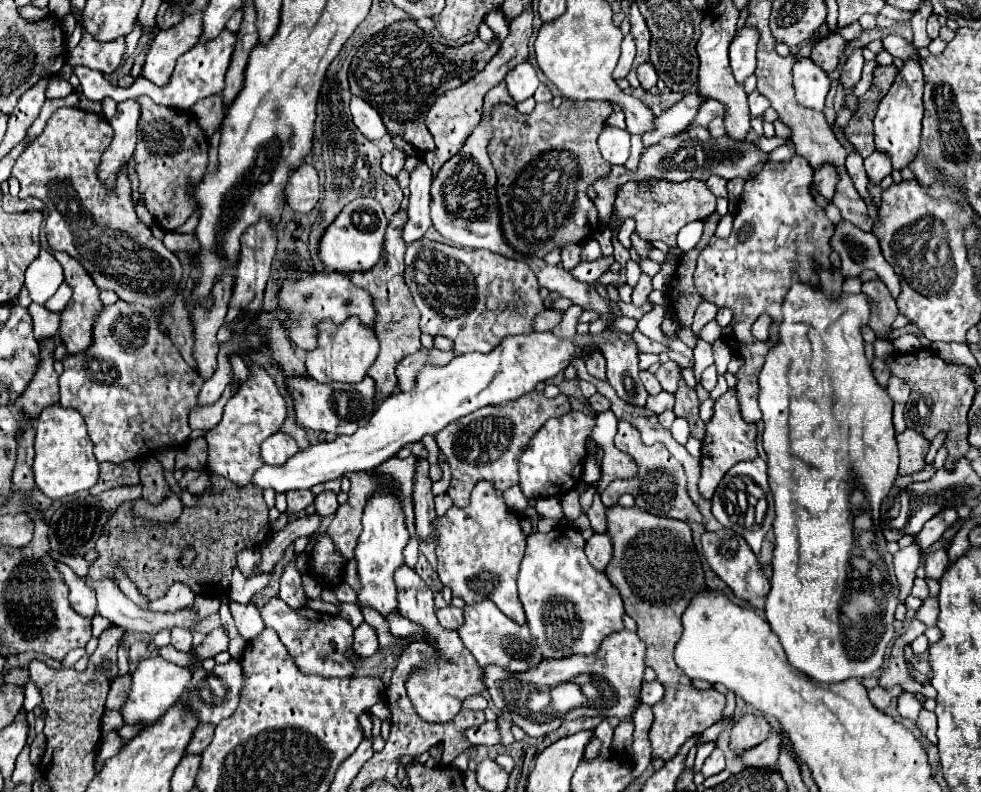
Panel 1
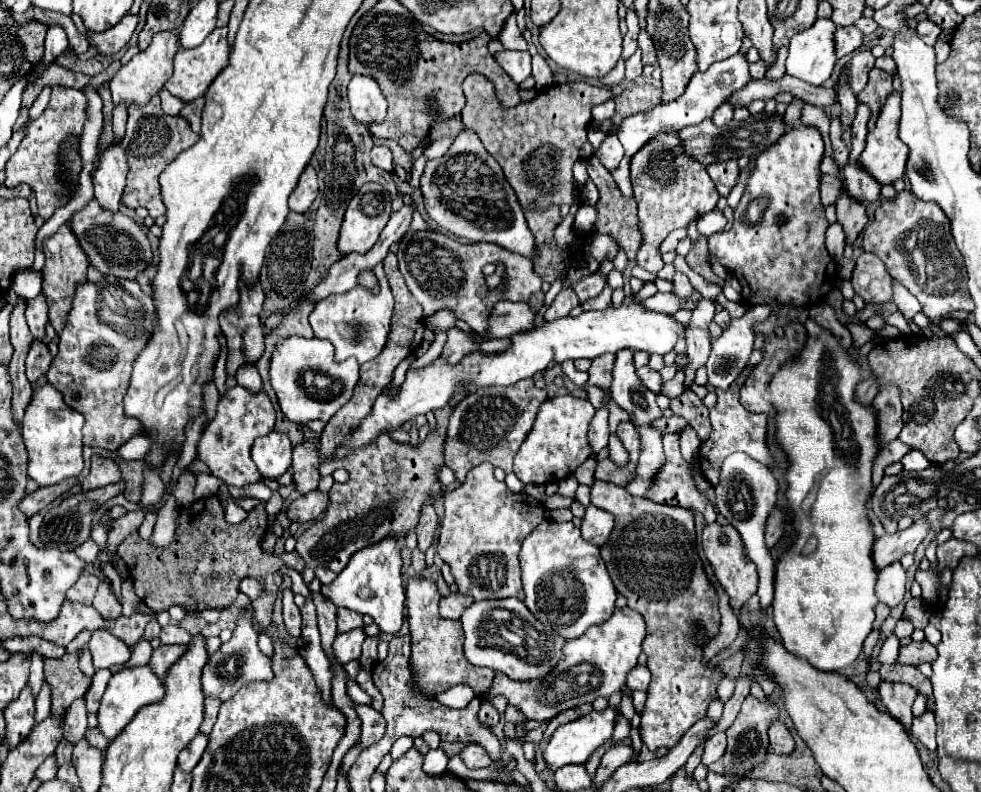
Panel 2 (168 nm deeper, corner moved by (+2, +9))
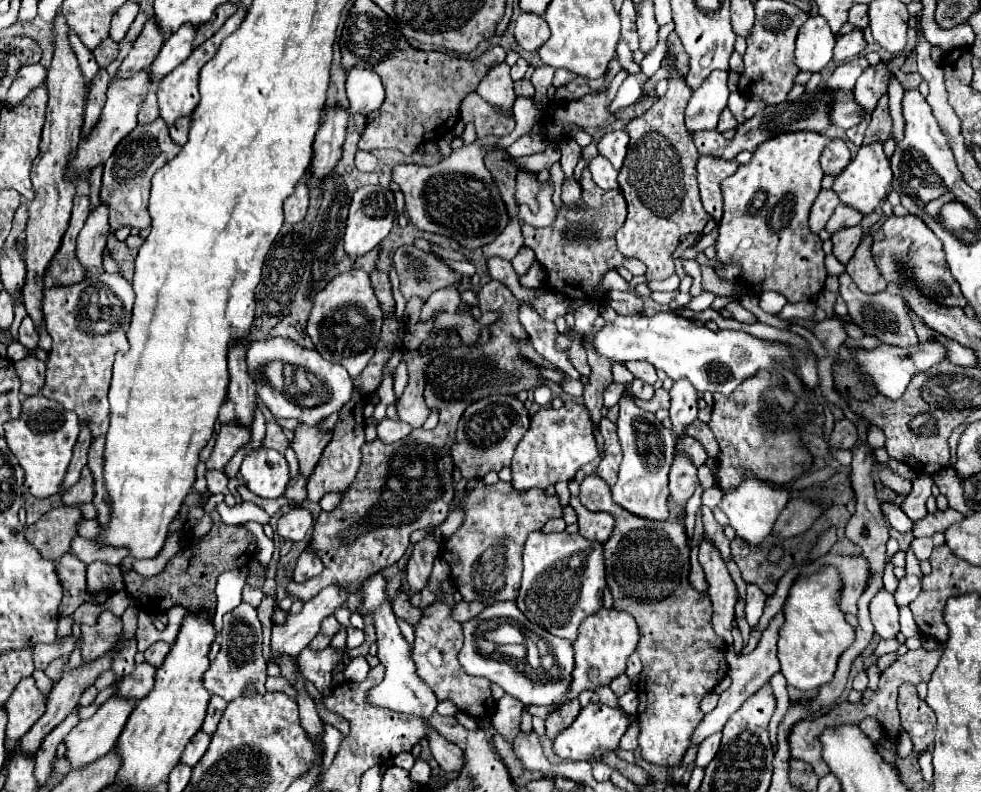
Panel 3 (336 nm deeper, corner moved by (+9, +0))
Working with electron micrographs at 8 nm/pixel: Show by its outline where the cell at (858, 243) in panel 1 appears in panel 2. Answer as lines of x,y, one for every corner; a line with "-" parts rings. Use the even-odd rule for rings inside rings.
892,281
892,287
894,287
894,303
896,307
902,311
902,315
908,319
908,323
912,321
912,317
920,311
920,303
918,299
900,283
900,281

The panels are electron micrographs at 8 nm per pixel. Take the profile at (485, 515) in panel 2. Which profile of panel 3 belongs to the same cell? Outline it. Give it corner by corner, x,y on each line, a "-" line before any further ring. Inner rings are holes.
471,480
467,492
461,496
461,506
465,510
465,522
445,542
443,550
443,560
451,566
457,590
467,602
483,600
483,604
495,604
515,600
523,572
523,544
529,532
541,530
547,520
563,514
557,494
549,496
539,488
515,490
511,482
501,480
491,486
483,480

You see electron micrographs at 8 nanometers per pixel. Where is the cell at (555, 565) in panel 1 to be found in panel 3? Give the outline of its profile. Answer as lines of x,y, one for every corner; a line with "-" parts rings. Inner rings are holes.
533,532
523,550
523,580
515,604
531,620
547,632
567,638
569,642
577,640
577,628
583,618
599,612
603,606
605,590
605,562
603,562
603,544
595,540
585,540
581,534
557,532
543,534
-
581,554
581,566
571,568
571,556

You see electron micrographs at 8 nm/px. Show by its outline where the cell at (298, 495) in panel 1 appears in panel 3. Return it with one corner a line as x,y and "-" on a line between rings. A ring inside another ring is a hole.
321,422
315,426
307,426
307,424
299,424
295,428
295,438
293,438
293,450
299,458
299,470
303,472
303,476
309,476
313,472
313,468
317,466
321,452
325,450
327,442
331,442
333,432
331,430
323,430

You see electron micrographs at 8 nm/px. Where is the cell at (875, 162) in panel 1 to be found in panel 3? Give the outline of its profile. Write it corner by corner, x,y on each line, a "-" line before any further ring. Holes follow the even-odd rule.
841,204
835,208
835,212
831,214
825,230
833,236
835,232
839,232
841,228
851,228
851,226
857,226
861,224
863,216
859,216
859,212
855,212
853,208
843,208

